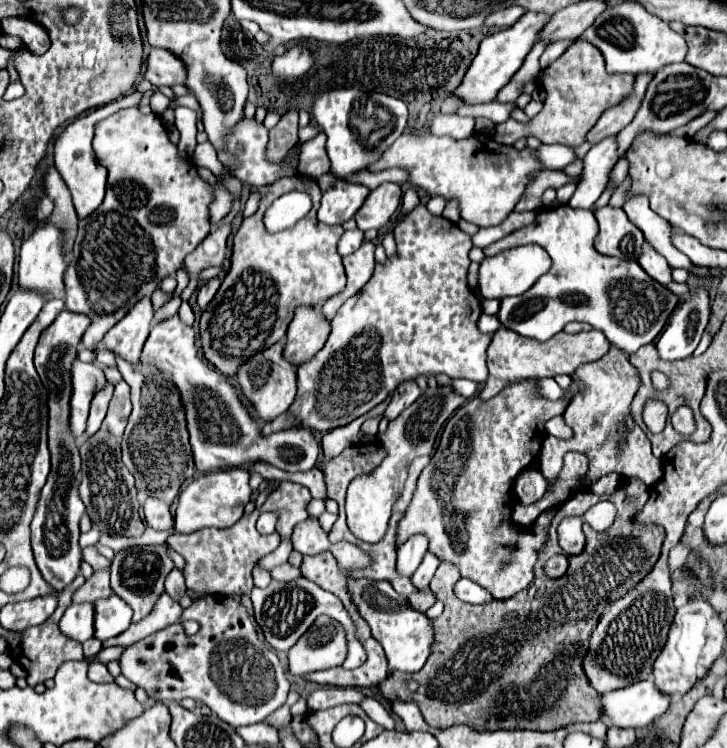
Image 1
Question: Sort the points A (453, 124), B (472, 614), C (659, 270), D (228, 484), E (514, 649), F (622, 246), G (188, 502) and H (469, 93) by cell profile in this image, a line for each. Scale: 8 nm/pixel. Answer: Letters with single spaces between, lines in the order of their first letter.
A
B E
C
D G
F
H

